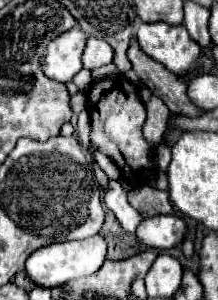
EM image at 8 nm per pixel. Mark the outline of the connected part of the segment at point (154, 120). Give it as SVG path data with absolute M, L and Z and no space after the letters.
M150 96L148 102L146 102L146 108L148 108L148 118L146 118L146 124L142 126L144 130L144 138L150 140L150 142L160 142L166 128L168 128L168 116L170 116L170 110L166 108L166 104L158 98L158 96Z

